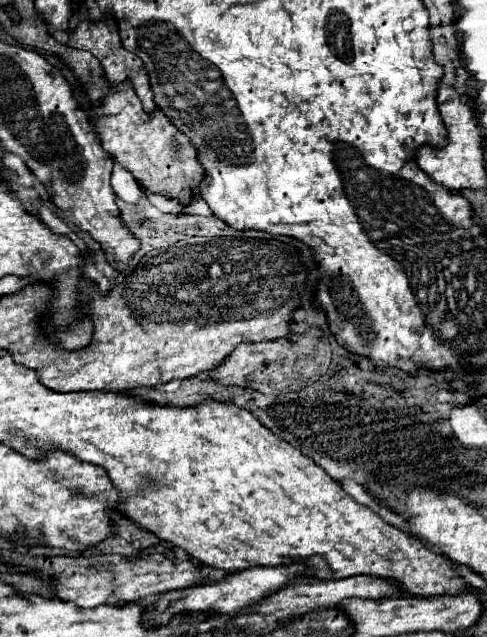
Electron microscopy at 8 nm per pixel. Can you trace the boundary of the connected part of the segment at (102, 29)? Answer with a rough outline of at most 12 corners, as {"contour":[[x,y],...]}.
{"contour":[[113,17],[81,21],[67,45],[101,59],[117,85],[131,79],[145,111],[155,109],[143,61],[123,49]]}

